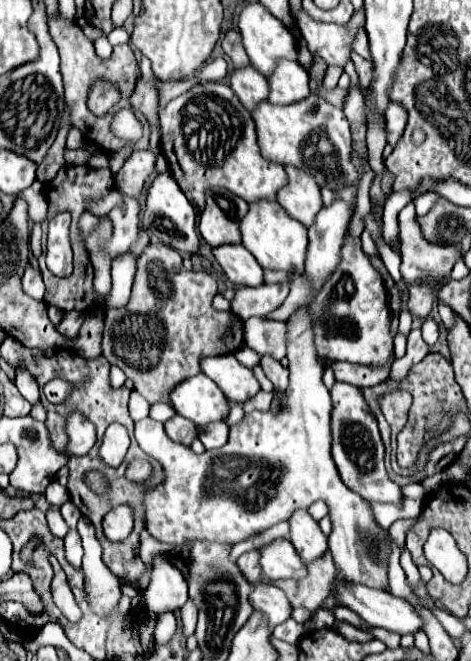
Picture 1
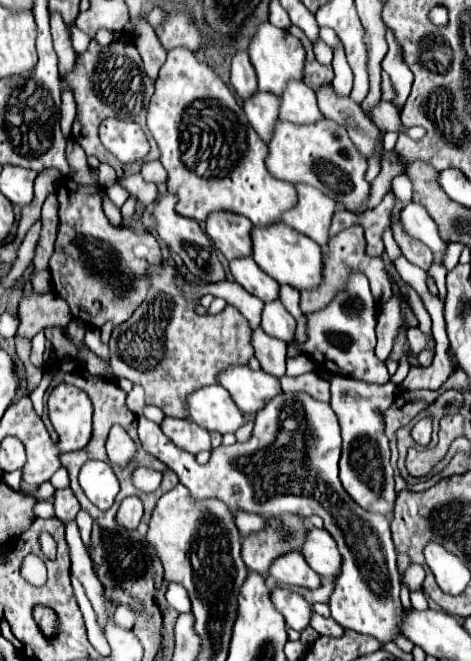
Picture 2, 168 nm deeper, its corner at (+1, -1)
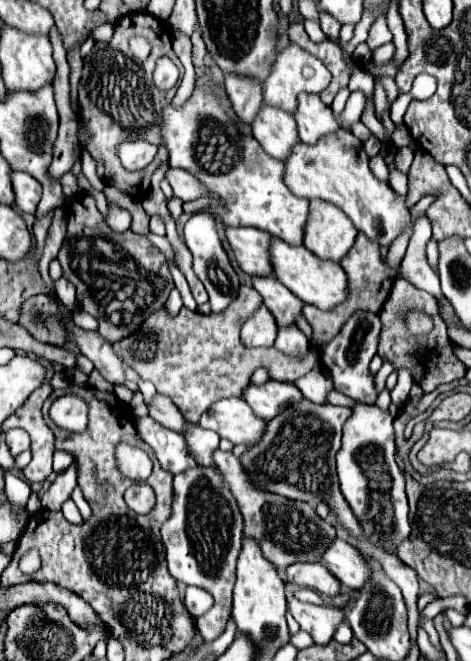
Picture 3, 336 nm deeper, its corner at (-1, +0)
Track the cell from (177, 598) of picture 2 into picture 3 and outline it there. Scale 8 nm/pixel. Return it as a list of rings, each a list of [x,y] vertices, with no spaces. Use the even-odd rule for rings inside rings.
[[[188,587],[184,603],[192,617],[200,617],[214,605],[214,597],[208,591],[202,591],[200,587]]]

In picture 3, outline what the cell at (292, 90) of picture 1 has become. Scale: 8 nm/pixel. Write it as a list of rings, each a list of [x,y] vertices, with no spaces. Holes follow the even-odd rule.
[[[302,93],[298,99],[298,111],[296,111],[296,123],[298,133],[304,143],[318,143],[322,135],[338,131],[338,123],[332,115],[332,109],[320,101],[318,95],[306,95]]]

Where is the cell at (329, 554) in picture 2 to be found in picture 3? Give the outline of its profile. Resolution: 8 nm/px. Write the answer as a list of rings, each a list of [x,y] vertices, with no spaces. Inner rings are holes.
[[[336,539],[326,553],[322,555],[322,563],[328,571],[350,591],[358,591],[366,579],[370,579],[370,563],[360,555],[360,551],[348,545],[342,539]]]

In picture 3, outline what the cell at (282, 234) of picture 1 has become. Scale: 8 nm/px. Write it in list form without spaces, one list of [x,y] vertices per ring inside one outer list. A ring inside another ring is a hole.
[[[272,239],[270,255],[272,255],[274,275],[278,277],[278,281],[284,283],[304,303],[310,303],[310,305],[326,311],[326,309],[334,309],[338,303],[342,303],[346,299],[348,277],[346,277],[344,269],[340,265],[336,265],[334,261],[322,261],[314,253],[310,253],[304,245],[292,247],[280,239]]]

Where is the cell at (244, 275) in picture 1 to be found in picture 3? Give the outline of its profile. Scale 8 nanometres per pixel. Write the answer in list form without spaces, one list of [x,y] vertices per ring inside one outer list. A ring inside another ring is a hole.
[[[254,277],[252,285],[262,295],[264,305],[270,309],[280,327],[296,325],[304,303],[292,291],[288,291],[276,277]]]

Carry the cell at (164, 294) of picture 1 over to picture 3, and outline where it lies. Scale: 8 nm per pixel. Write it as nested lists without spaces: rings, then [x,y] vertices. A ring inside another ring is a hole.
[[[242,285],[238,297],[222,313],[202,315],[198,311],[180,309],[176,317],[168,317],[164,309],[154,311],[138,333],[118,343],[124,363],[132,367],[140,379],[152,381],[158,393],[168,395],[172,403],[182,411],[184,419],[192,423],[198,423],[200,415],[218,399],[242,397],[244,389],[250,385],[252,371],[258,367],[266,367],[274,381],[294,383],[316,367],[320,355],[314,351],[314,347],[310,347],[308,355],[302,359],[292,359],[274,347],[244,347],[240,341],[240,327],[260,303],[262,299],[258,291],[254,291],[254,287]]]

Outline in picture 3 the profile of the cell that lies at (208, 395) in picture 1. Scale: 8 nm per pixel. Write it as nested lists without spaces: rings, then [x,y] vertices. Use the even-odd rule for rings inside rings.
[[[238,397],[220,399],[210,405],[198,425],[216,431],[220,437],[232,441],[234,445],[244,443],[246,447],[258,443],[258,439],[262,439],[266,431],[266,421],[256,417],[250,405],[246,405],[244,399]]]

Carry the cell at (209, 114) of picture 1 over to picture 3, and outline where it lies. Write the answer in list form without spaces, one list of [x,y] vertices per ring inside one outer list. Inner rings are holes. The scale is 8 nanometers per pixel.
[[[196,87],[194,95],[182,109],[168,105],[164,109],[162,137],[170,153],[170,167],[194,173],[210,191],[226,201],[224,207],[218,207],[210,197],[184,203],[186,215],[214,209],[228,227],[256,227],[290,245],[302,245],[308,221],[308,201],[298,199],[286,187],[284,163],[270,159],[254,137],[242,135],[236,125],[236,115],[224,111],[210,91]]]

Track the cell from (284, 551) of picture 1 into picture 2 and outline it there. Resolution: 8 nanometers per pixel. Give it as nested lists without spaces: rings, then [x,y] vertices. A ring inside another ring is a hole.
[[[296,550],[278,556],[270,566],[270,576],[282,584],[290,586],[304,586],[304,588],[318,588],[320,576],[306,564],[304,556]]]

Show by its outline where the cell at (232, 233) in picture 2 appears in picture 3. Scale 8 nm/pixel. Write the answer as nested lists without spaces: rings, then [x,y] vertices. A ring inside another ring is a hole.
[[[228,227],[226,237],[242,271],[262,277],[272,275],[268,251],[272,235],[266,235],[266,231],[258,231],[254,227]]]

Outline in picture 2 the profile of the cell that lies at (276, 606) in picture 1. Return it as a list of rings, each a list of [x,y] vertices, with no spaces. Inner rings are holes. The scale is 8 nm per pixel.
[[[276,586],[276,588],[272,588],[270,596],[272,596],[274,608],[284,616],[288,628],[302,632],[310,624],[310,606],[300,594],[296,594],[288,588]]]

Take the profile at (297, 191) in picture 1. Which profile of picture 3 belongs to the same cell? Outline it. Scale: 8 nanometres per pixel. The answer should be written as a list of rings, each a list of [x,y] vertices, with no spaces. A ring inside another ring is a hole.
[[[318,199],[310,201],[310,215],[304,233],[304,247],[308,251],[320,259],[338,263],[354,245],[356,235],[358,229],[336,205]]]

